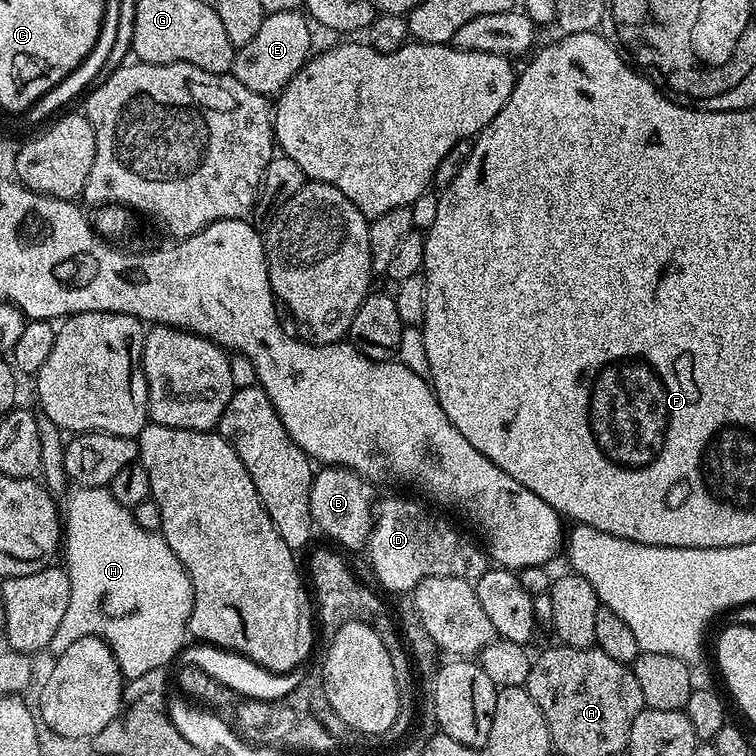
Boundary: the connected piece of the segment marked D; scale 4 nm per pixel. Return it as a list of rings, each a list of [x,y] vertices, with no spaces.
[[[400,496],[383,500],[375,509],[366,549],[382,587],[408,594],[418,586],[418,582],[422,582],[422,578],[453,576],[474,582],[488,572],[490,557],[487,551],[475,539],[467,540],[450,521]]]

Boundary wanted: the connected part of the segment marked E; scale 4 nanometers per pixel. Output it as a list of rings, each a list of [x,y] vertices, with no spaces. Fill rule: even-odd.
[[[300,10],[267,13],[262,26],[258,29],[258,34],[254,34],[254,38],[250,38],[250,42],[246,42],[246,46],[236,49],[236,57],[230,74],[238,82],[242,82],[242,86],[246,86],[246,90],[254,90],[254,94],[262,94],[269,98],[275,97],[284,91],[284,87],[292,81],[294,74],[298,74],[298,70],[303,64],[307,64],[313,55],[311,27],[313,28],[313,25],[310,23],[309,17]]]

